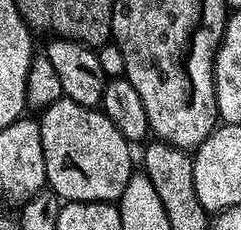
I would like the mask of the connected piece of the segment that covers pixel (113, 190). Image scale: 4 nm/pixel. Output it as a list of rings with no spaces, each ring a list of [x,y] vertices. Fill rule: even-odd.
[[[62,97],[56,99],[54,103],[50,103],[48,107],[40,112],[39,122],[41,124],[41,140],[43,141],[43,155],[45,157],[45,181],[61,200],[71,203],[113,203],[120,200],[121,194],[127,189],[129,179],[135,174],[133,155],[129,152],[131,143],[125,139],[123,133],[112,123],[103,110],[84,107],[75,101]]]

